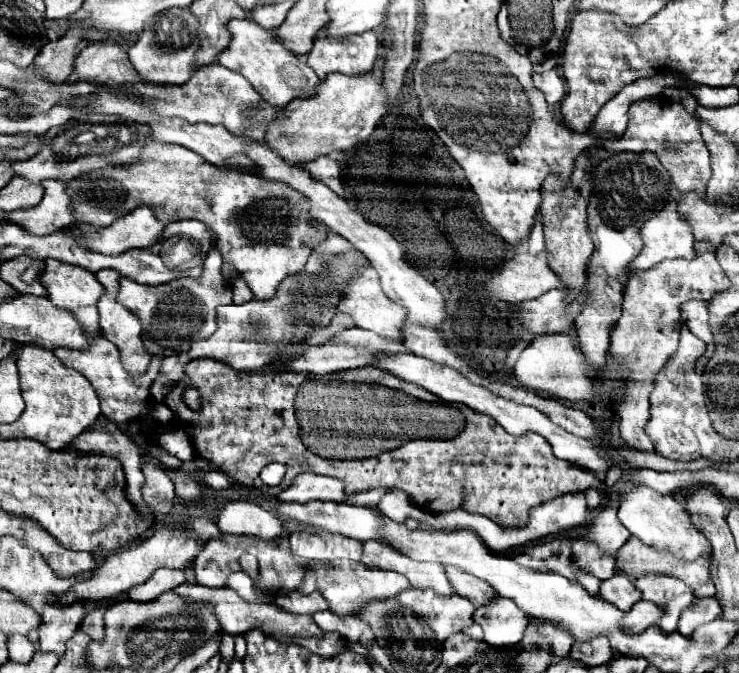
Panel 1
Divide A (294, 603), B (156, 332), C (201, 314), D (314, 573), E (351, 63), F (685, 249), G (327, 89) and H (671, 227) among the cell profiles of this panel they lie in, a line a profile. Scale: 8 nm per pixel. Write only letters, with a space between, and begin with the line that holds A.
A
B C
D
E
F H
G

